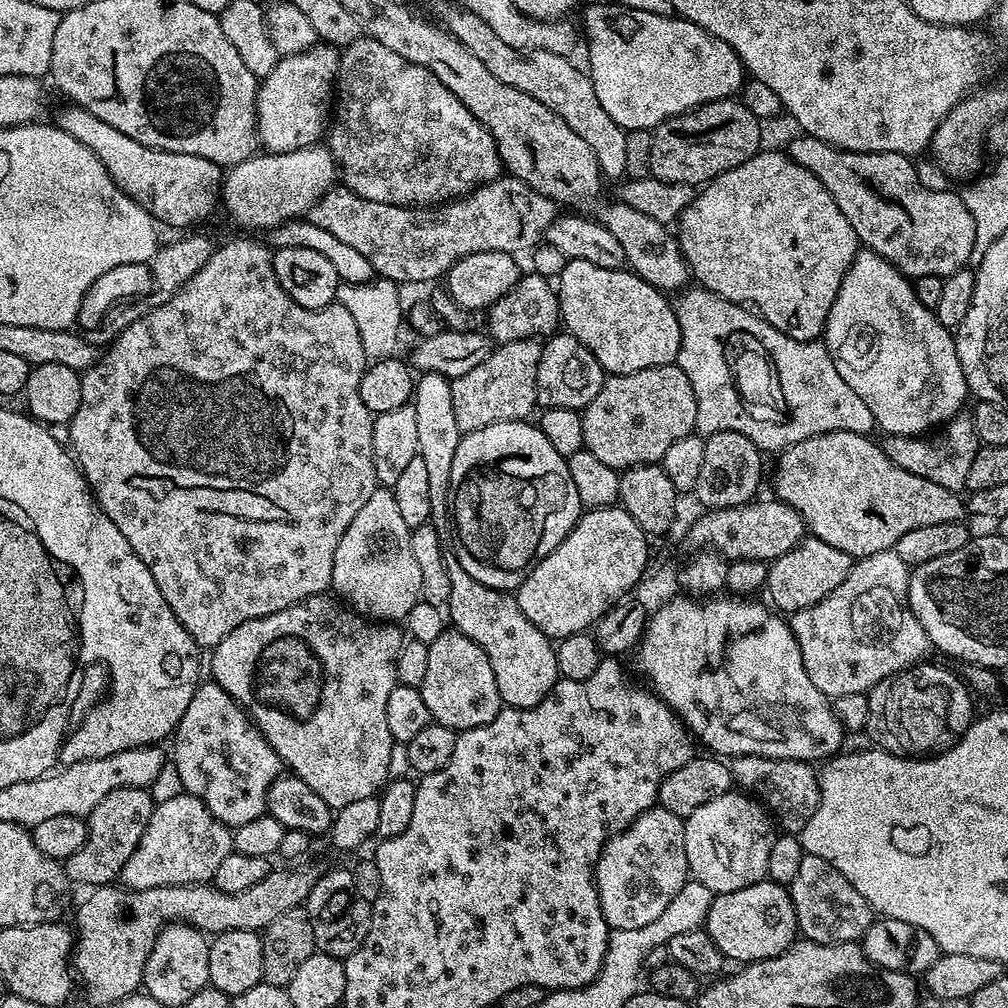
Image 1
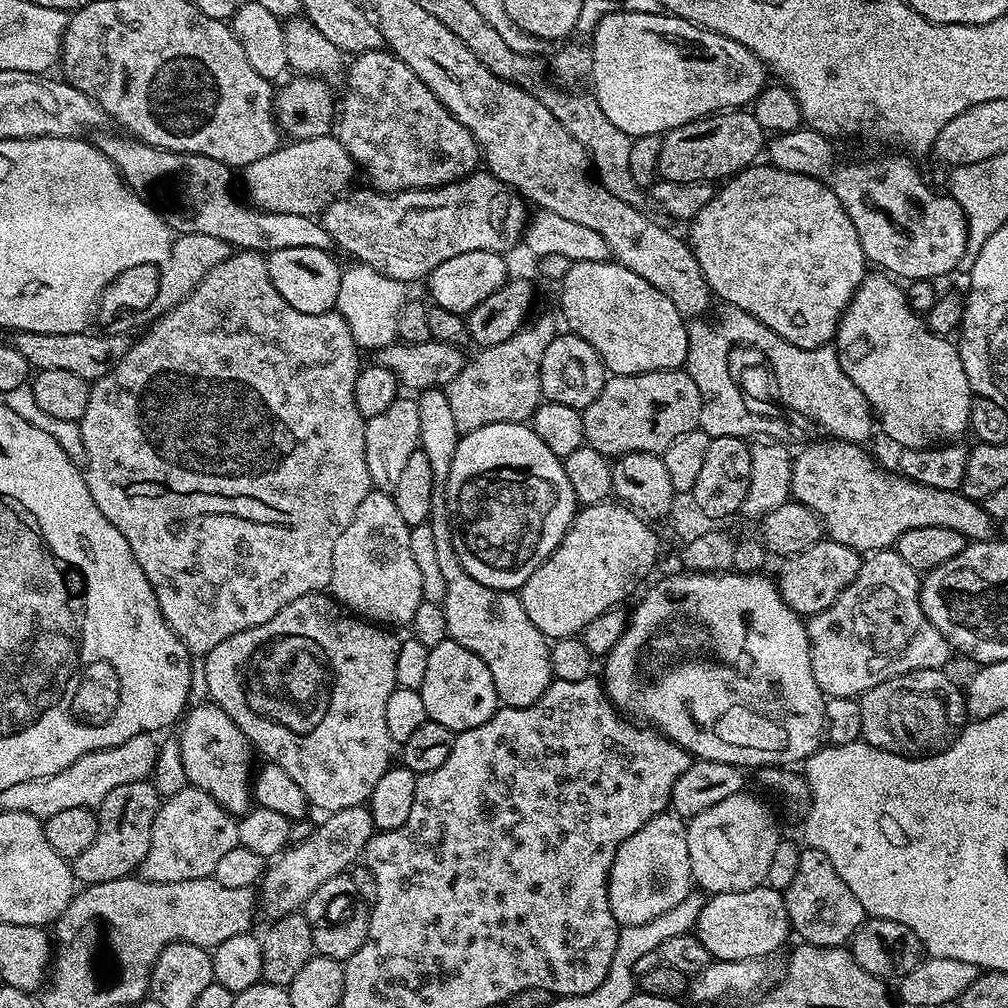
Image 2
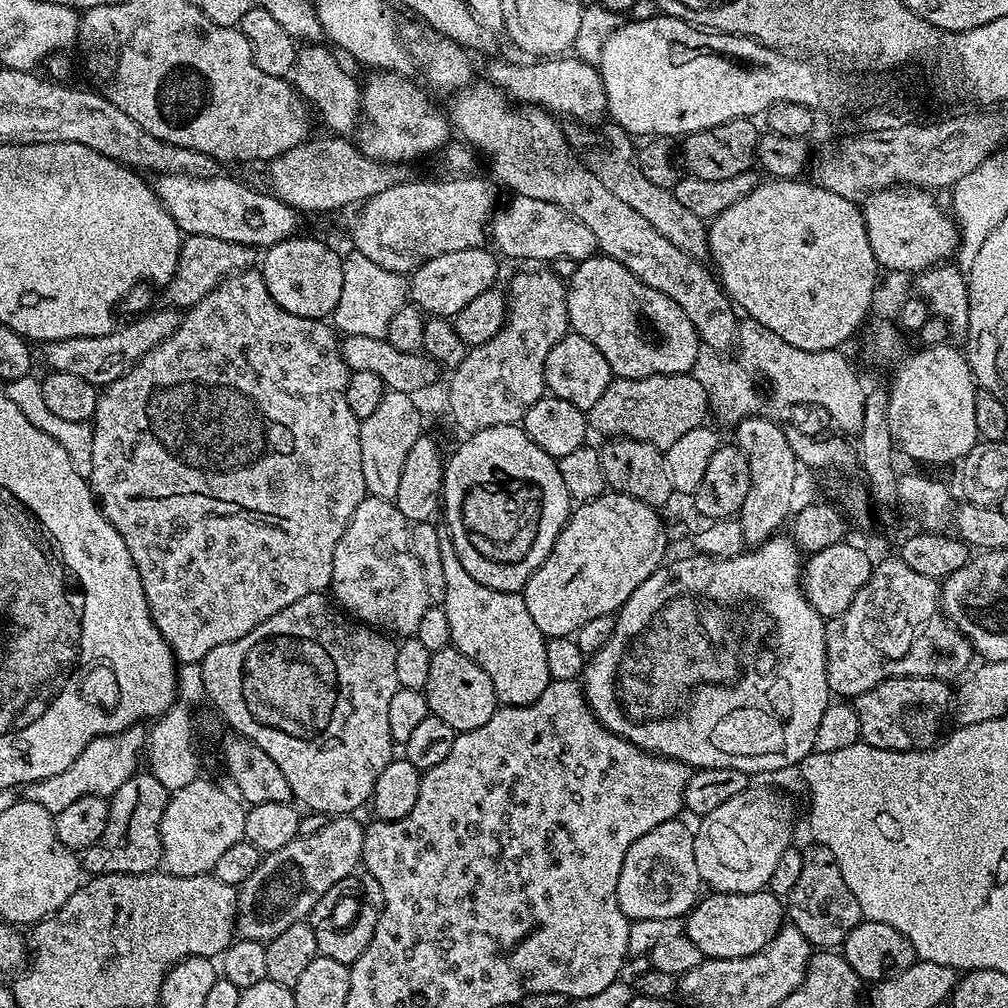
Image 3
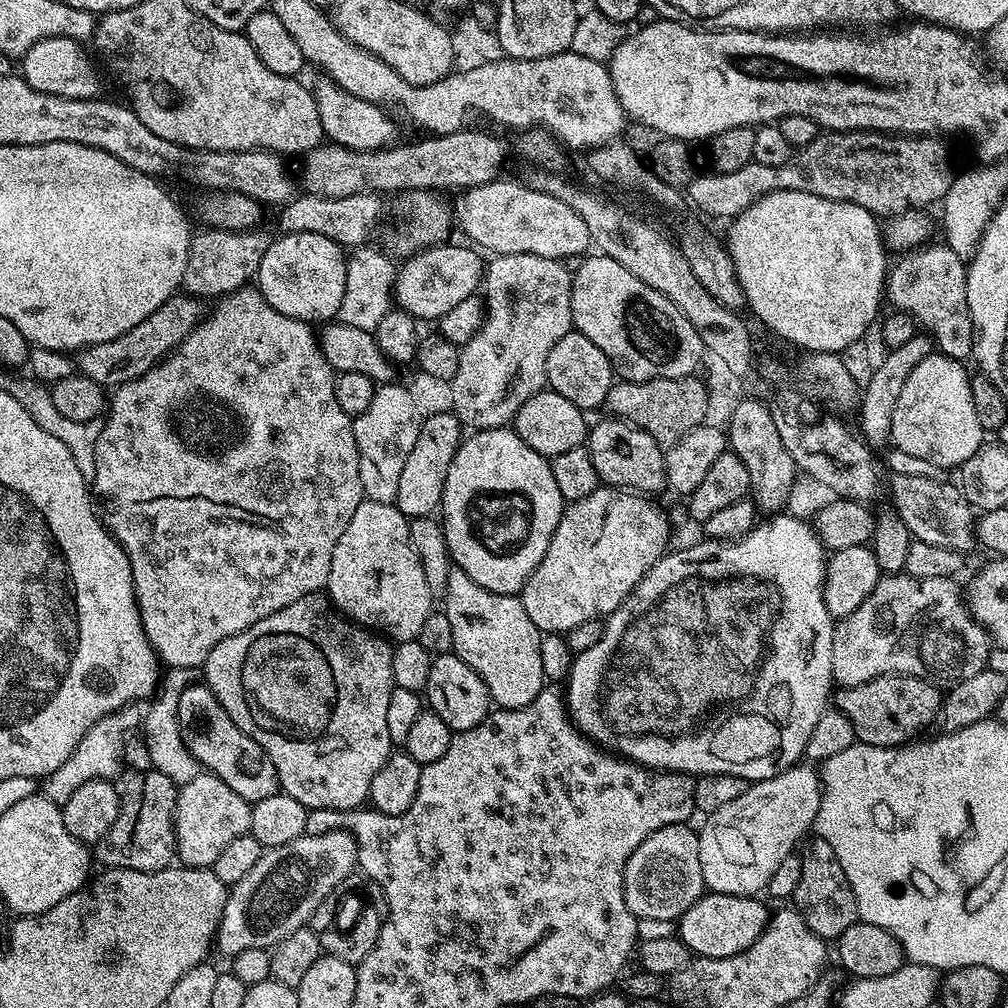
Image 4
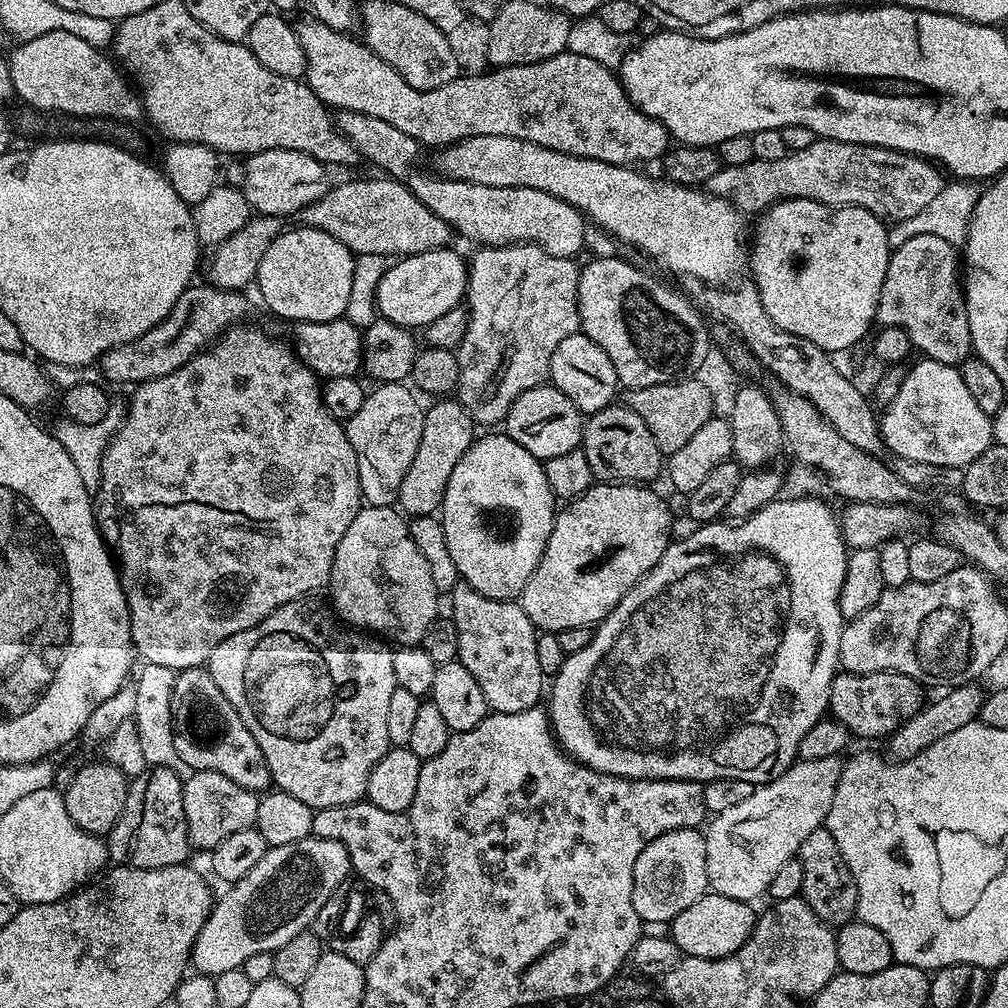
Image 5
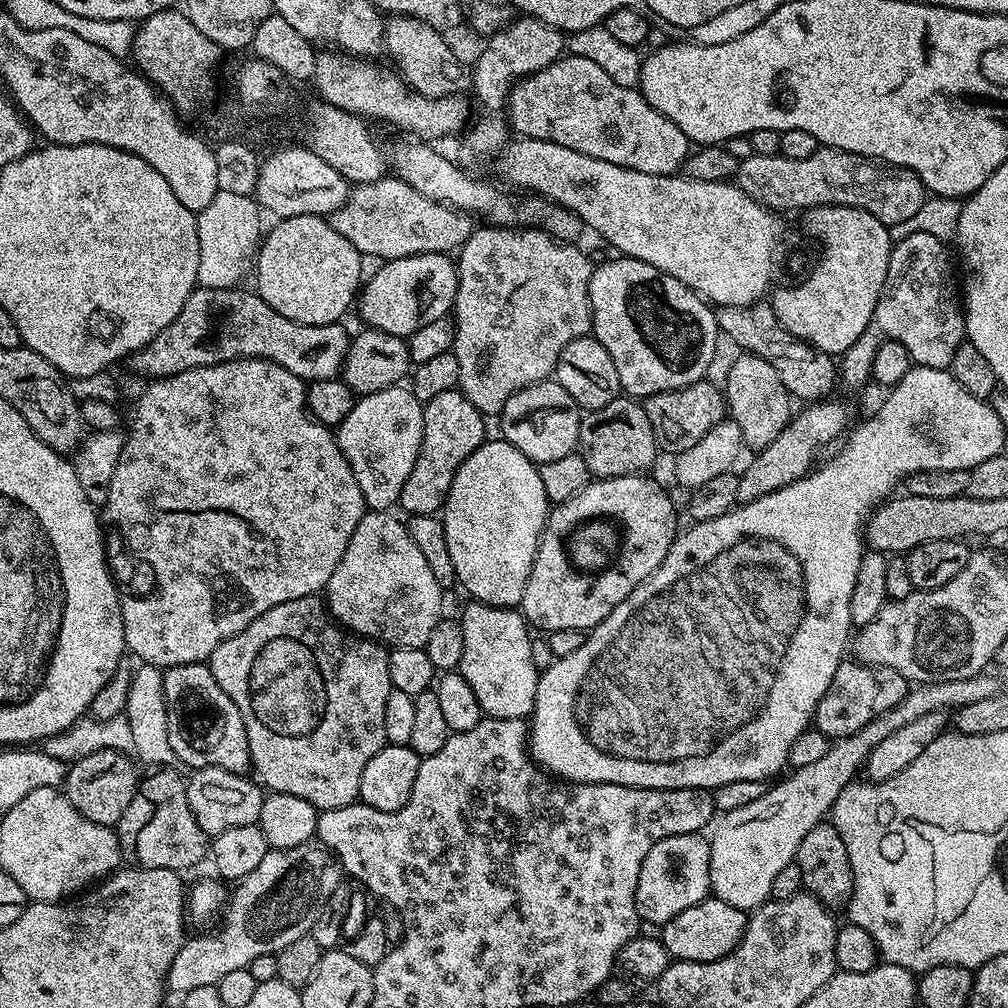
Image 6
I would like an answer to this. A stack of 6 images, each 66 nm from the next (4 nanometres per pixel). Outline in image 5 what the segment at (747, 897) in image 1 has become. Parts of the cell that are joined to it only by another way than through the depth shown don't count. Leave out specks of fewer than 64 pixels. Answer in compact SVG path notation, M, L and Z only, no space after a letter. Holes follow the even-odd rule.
M714 891L705 892L698 902L686 906L682 914L670 922L670 935L684 956L697 956L717 960L734 954L750 938L756 925L757 909L749 901L726 898Z

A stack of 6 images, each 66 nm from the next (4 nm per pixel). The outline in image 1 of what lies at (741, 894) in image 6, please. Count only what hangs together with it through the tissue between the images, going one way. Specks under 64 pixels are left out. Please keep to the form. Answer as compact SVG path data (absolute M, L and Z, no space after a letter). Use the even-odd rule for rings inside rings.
M740 790L710 798L710 802L698 806L694 814L684 820L684 841L686 842L686 862L691 879L702 882L714 894L742 890L767 877L766 862L770 859L770 846L774 839L773 821L763 804Z

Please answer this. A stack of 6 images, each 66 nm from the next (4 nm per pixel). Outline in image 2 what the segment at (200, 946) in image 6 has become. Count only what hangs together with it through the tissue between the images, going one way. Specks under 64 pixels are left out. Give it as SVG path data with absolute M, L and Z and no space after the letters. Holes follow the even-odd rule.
M363 804L350 806L346 810L327 813L323 819L321 824L317 823L313 827L310 838L285 848L267 865L258 885L258 908L263 915L264 912L268 915L269 921L281 920L283 916L288 916L292 912L300 912L306 898L310 898L310 894L314 894L314 890L318 890L318 886L322 886L322 882L326 882L326 878L345 875L363 857L364 847L370 842L374 831L371 808Z

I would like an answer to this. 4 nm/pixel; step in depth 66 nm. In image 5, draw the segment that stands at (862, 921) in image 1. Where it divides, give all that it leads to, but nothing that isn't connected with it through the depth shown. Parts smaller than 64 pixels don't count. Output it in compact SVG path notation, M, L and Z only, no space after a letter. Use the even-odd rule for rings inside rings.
M821 826L814 830L814 834L806 837L806 842L802 842L800 847L798 859L802 862L802 899L810 906L810 910L814 910L816 917L833 930L849 924L856 916L858 886L854 882L854 874L850 874L850 866L846 866L838 850L838 842L834 842L834 834L830 834L827 826Z

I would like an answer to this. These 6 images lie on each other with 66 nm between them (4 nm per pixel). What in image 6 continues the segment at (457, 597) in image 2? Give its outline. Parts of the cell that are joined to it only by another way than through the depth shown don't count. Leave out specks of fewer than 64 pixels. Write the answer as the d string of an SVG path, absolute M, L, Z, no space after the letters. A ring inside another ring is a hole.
M468 602L458 619L462 626L462 662L458 671L470 682L481 713L494 720L531 717L540 673L534 666L534 654L530 654L533 637L528 636L528 621L516 608L499 608L479 602Z

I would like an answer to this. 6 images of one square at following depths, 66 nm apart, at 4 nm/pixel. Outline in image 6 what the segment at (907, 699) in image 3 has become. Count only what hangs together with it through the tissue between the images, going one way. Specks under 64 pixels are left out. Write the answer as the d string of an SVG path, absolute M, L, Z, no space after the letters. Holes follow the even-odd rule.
M845 658L840 661L838 670L834 670L834 678L830 678L830 686L826 686L826 694L816 707L814 728L828 736L831 741L840 740L843 736L854 734L866 726L874 718L886 714L902 698L906 698L910 682L898 670L873 664L861 664L855 658Z

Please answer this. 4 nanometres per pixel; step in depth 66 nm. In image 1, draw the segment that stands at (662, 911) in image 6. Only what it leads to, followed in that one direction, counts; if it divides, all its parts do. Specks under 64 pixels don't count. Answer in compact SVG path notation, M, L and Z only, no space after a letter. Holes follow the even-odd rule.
M659 806L650 808L623 832L612 836L604 843L604 849L596 863L595 870L598 902L602 906L602 914L606 918L609 929L638 930L642 926L654 922L670 902L674 902L674 894L682 890L688 879L688 863L686 862L686 842L684 841L684 820L670 814L670 810Z

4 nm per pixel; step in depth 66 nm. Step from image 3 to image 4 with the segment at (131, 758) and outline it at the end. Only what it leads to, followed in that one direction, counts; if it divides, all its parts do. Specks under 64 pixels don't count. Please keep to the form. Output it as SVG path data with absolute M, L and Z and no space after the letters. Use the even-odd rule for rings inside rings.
M133 702L124 708L119 708L117 712L111 712L106 718L94 722L86 734L82 734L82 742L74 746L74 754L58 766L49 776L43 777L42 794L50 798L50 802L61 806L82 786L82 782L91 780L112 780L116 778L122 765L124 764L124 744L129 740L130 734L135 733L142 724L142 708L139 703ZM136 728L136 730L135 730Z

